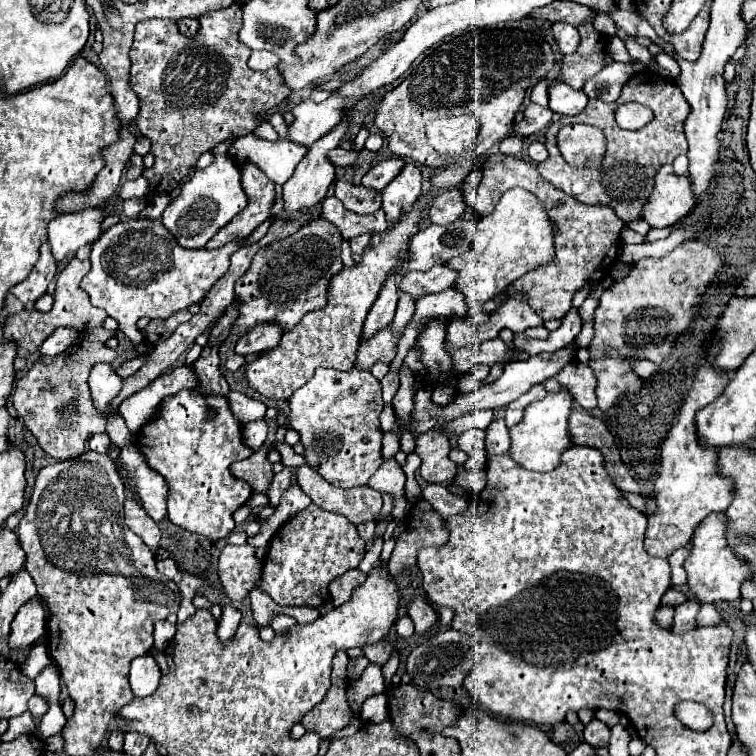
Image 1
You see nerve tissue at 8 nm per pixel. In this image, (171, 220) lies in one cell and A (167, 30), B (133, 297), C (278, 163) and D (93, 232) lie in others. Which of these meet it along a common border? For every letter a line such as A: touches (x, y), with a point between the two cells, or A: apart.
A: touches (220, 144)
B: touches (176, 238)
C: touches (230, 157)
D: apart

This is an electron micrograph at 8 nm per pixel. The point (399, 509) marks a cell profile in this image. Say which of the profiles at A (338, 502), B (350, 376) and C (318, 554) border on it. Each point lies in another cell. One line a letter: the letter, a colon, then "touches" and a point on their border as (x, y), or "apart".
A: touches (374, 489)
B: touches (373, 473)
C: apart

